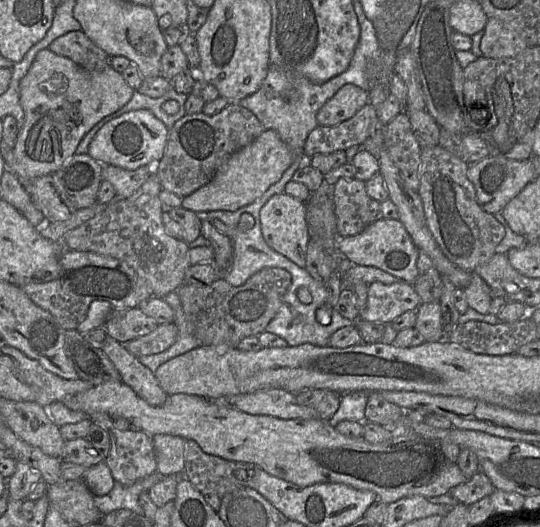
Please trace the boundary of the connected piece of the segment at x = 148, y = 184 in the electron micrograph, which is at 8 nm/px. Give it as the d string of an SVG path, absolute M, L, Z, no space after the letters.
M151 174L147 181L130 197L115 198L103 212L66 233L61 242L69 250L91 251L126 263L148 285L152 296L164 297L184 283L186 270L191 264L188 254L189 244L182 239L173 238L164 228L163 205L159 198L162 189L156 175Z

